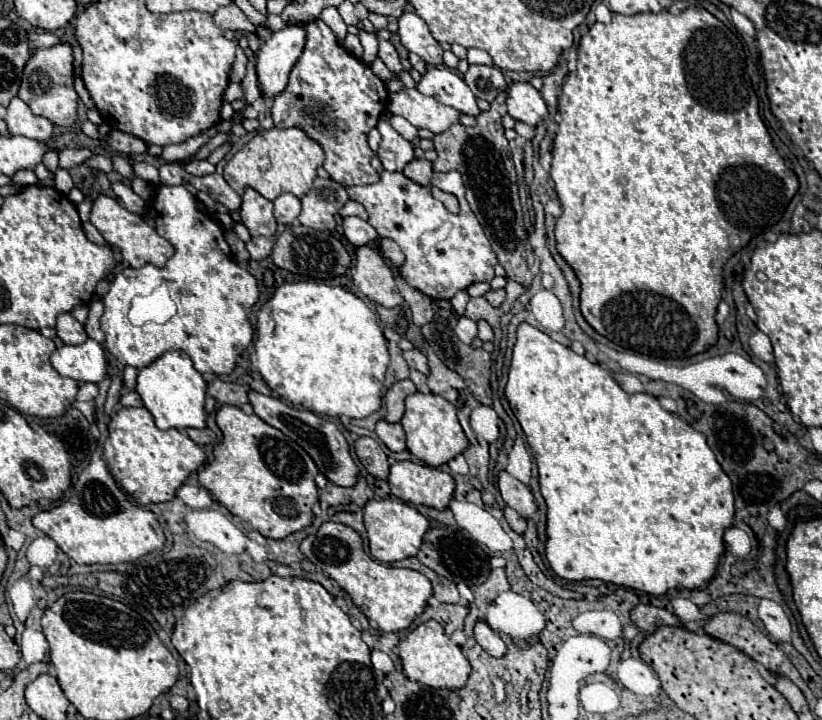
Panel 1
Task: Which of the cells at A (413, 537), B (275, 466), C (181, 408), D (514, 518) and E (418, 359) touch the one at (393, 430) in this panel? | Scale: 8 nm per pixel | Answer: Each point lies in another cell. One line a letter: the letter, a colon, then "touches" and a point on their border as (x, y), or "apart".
A: apart
B: apart
C: apart
D: apart
E: apart

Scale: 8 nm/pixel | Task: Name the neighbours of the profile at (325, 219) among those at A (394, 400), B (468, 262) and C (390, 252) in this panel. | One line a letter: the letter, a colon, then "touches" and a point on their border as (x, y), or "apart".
A: apart
B: touches (346, 192)
C: apart

